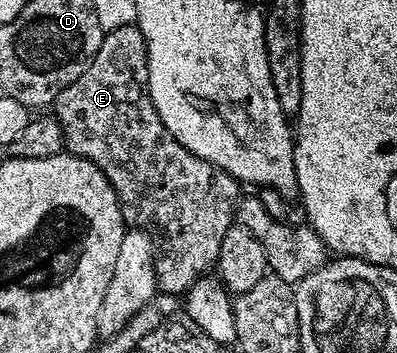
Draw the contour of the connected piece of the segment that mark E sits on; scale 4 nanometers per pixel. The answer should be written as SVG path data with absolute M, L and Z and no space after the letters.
M135 23L118 26L117 29L105 31L102 46L98 46L98 54L94 54L94 58L88 63L88 69L78 78L74 78L74 82L70 82L70 86L66 86L66 90L62 90L62 94L58 94L58 98L54 101L54 115L56 121L62 126L65 149L73 156L81 156L83 160L90 161L94 166L98 166L98 170L102 170L102 174L106 174L110 186L116 191L116 197L120 199L120 209L125 225L144 230L149 227L148 223L152 223L164 228L165 244L164 248L162 244L162 251L156 261L157 285L184 284L183 286L191 286L193 282L201 279L207 273L204 272L207 268L211 269L215 265L218 258L218 246L222 246L222 234L226 234L226 230L230 230L230 226L234 223L236 206L242 199L242 185L233 176L226 174L226 170L190 154L190 150L186 150L186 146L182 146L172 137L170 130L166 130L166 126L158 117L157 110L154 109L153 100L148 94L147 83L148 55L146 54L146 42L142 38L140 29L136 27Z

